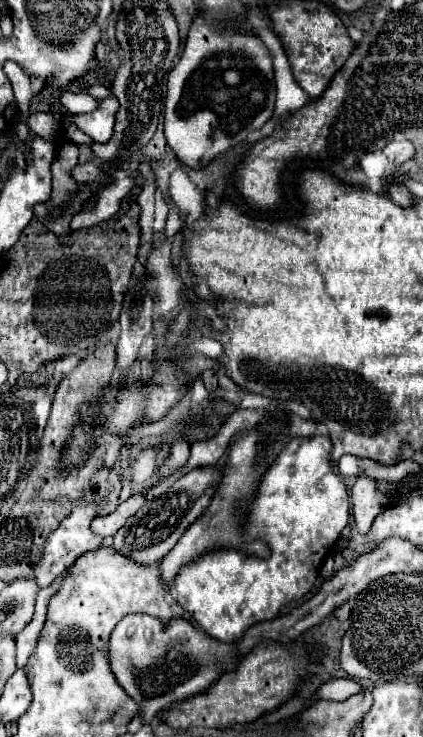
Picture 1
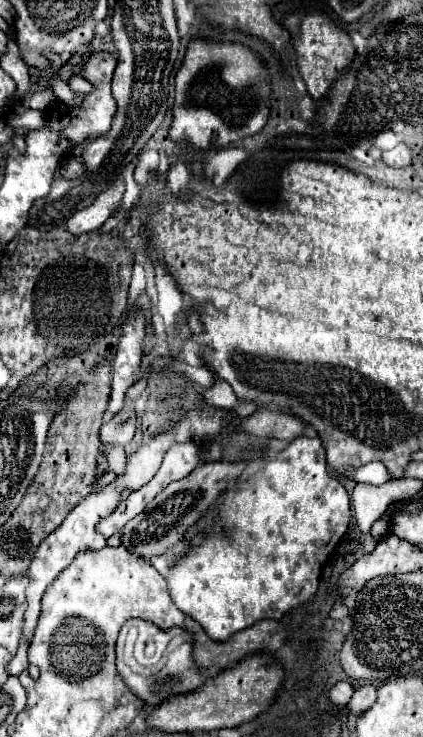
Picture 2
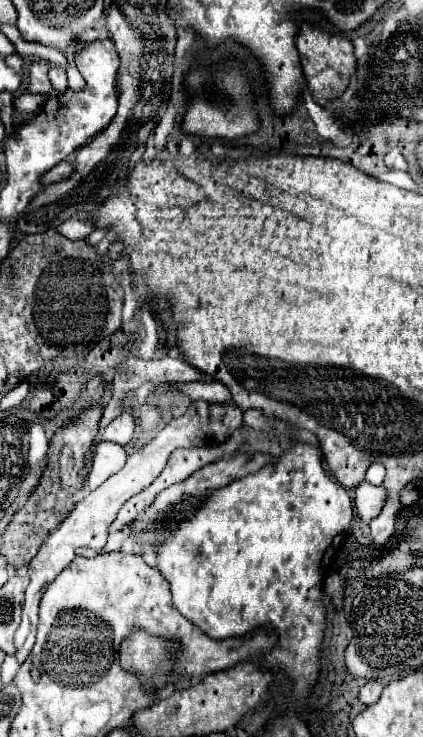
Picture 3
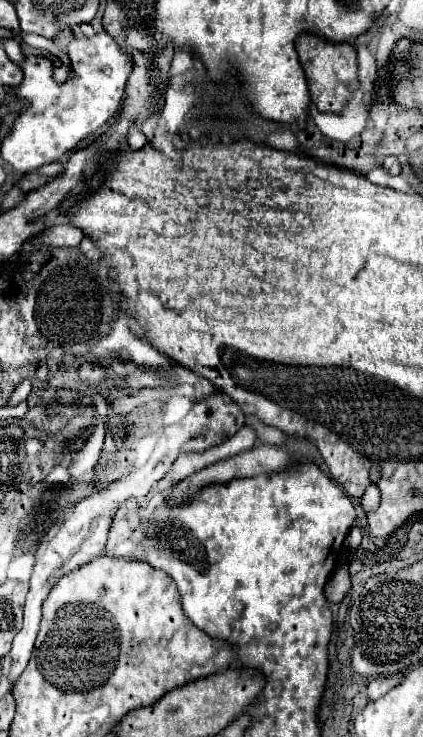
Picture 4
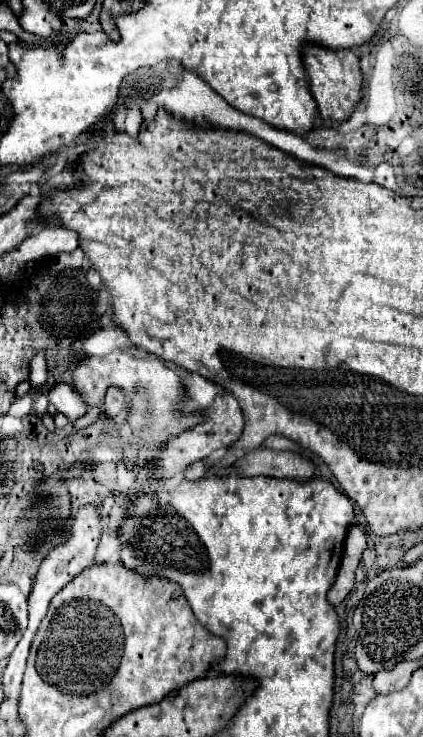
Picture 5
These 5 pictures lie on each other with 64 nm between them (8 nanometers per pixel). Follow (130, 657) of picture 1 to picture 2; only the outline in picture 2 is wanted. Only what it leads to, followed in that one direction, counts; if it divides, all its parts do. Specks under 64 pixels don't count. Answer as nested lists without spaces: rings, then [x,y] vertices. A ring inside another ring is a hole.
[[[126,620],[116,640],[116,668],[124,684],[138,696],[148,708],[156,708],[164,700],[180,694],[194,692],[204,686],[206,672],[194,662],[194,638],[184,628],[162,630],[148,620]]]

